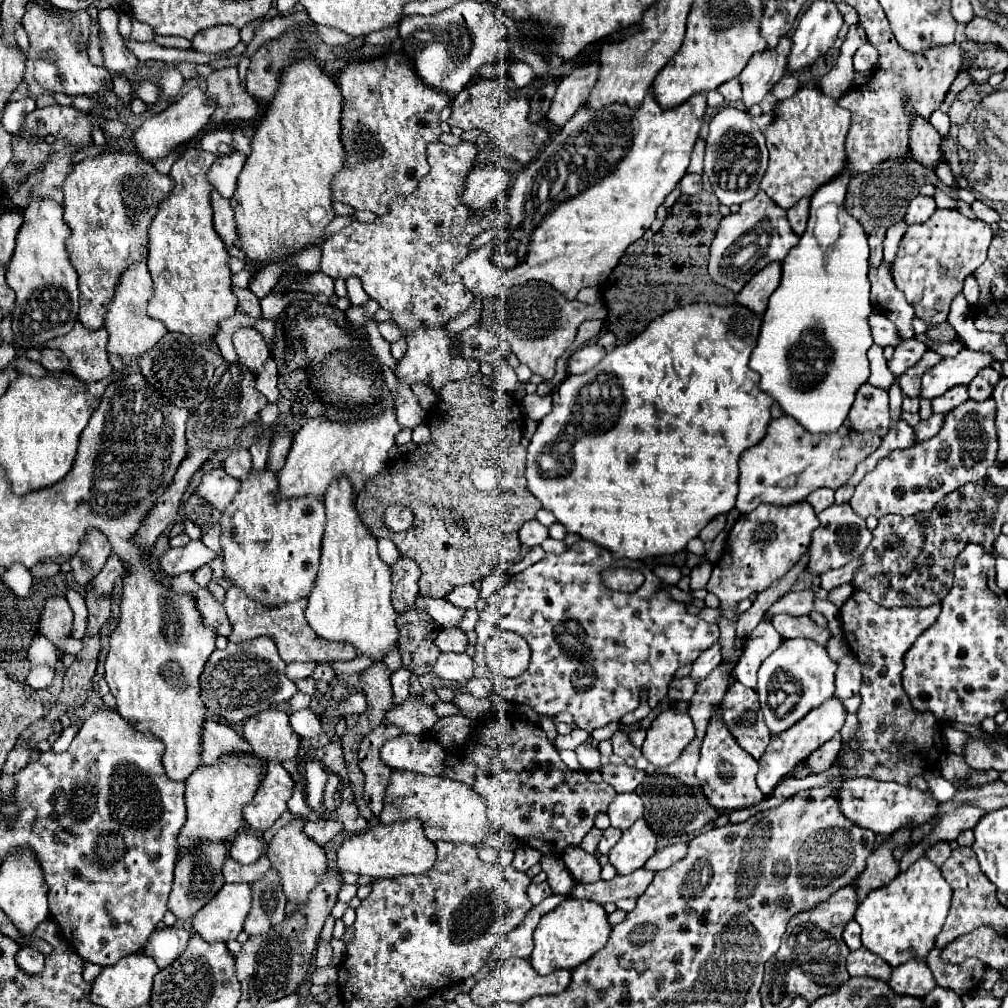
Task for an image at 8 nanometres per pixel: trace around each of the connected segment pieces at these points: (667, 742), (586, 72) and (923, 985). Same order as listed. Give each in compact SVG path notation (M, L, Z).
M668 709L654 719L646 733L642 745L644 757L656 767L666 767L674 763L682 749L694 739L694 723L688 713Z
M584 63L574 69L574 73L562 77L556 89L556 97L546 113L546 121L556 127L562 127L582 105L582 99L590 95L590 87L598 81L600 63Z
M910 959L910 963L894 967L888 985L896 993L912 997L928 995L936 987L934 975L930 975L930 967L924 963L924 959Z

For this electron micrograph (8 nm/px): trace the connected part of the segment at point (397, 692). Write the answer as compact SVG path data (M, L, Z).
M398 669L392 675L392 689L394 689L394 707L400 707L402 703L406 703L406 699L410 699L410 685L408 685L408 677L410 671L406 669Z

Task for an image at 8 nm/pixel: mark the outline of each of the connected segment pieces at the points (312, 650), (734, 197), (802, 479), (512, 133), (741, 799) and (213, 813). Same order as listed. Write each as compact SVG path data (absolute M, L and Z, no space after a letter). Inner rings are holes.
M230 587L224 597L224 607L226 607L228 619L232 623L232 633L228 635L230 641L240 643L240 641L254 639L254 637L270 637L278 645L280 657L286 663L292 663L292 661L316 661L316 663L320 663L320 661L352 661L358 657L358 653L354 651L354 647L350 647L350 643L334 643L334 641L318 639L318 635L314 635L314 629L308 627L306 617L304 617L306 599L294 601L290 605L266 607L258 601L252 601L242 589Z
M722 107L718 115L710 121L710 133L704 151L704 173L708 175L720 203L728 207L740 205L756 195L768 163L768 149L764 145L764 135L760 129L768 125L770 119L772 113L752 117L744 109Z
M788 415L772 419L764 439L740 455L740 493L736 499L736 509L740 513L748 513L762 503L790 505L804 501L818 487L838 489L852 477L856 465L878 445L878 435L870 431L856 433L846 425L834 433L814 435Z
M492 75L488 79L474 81L470 87L462 89L452 103L452 117L448 119L450 127L460 127L462 131L468 129L484 129L498 141L500 157L514 157L518 163L530 163L538 151L542 149L544 141L548 139L548 131L540 125L528 123L529 101L526 98L512 98L508 88L510 77Z
M720 705L714 707L714 715L710 717L708 733L702 741L700 761L696 767L696 777L702 783L704 795L720 811L752 807L754 803L760 803L764 799L762 791L756 785L756 773L758 773L756 759L736 743L736 739L734 739L734 735L730 735L730 731L726 731L726 723L722 723L722 707Z
M230 755L230 759L218 759L214 767L200 765L186 779L186 809L188 819L180 831L178 843L180 849L194 847L196 841L226 841L236 835L242 825L242 809L252 803L262 779L258 779L258 763L266 763L266 759L242 759L242 755Z

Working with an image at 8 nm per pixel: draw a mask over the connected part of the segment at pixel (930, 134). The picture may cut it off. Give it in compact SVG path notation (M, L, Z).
M912 119L910 123L910 149L916 161L926 167L936 167L942 161L940 151L940 133L928 119Z

